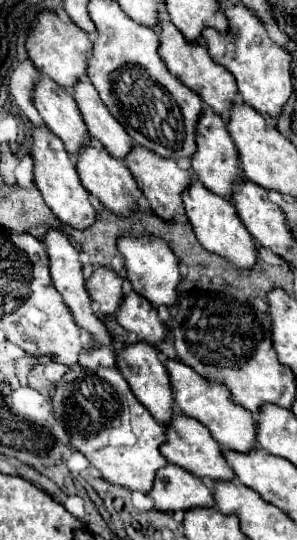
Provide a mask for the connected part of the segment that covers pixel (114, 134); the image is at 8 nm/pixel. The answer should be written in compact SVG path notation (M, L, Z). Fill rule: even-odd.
M78 80L74 88L70 88L70 92L84 118L84 124L88 126L90 136L100 140L108 148L108 152L112 152L112 156L116 158L126 156L128 150L132 148L132 140L128 132L124 132L124 128L104 108L92 84L88 80Z

